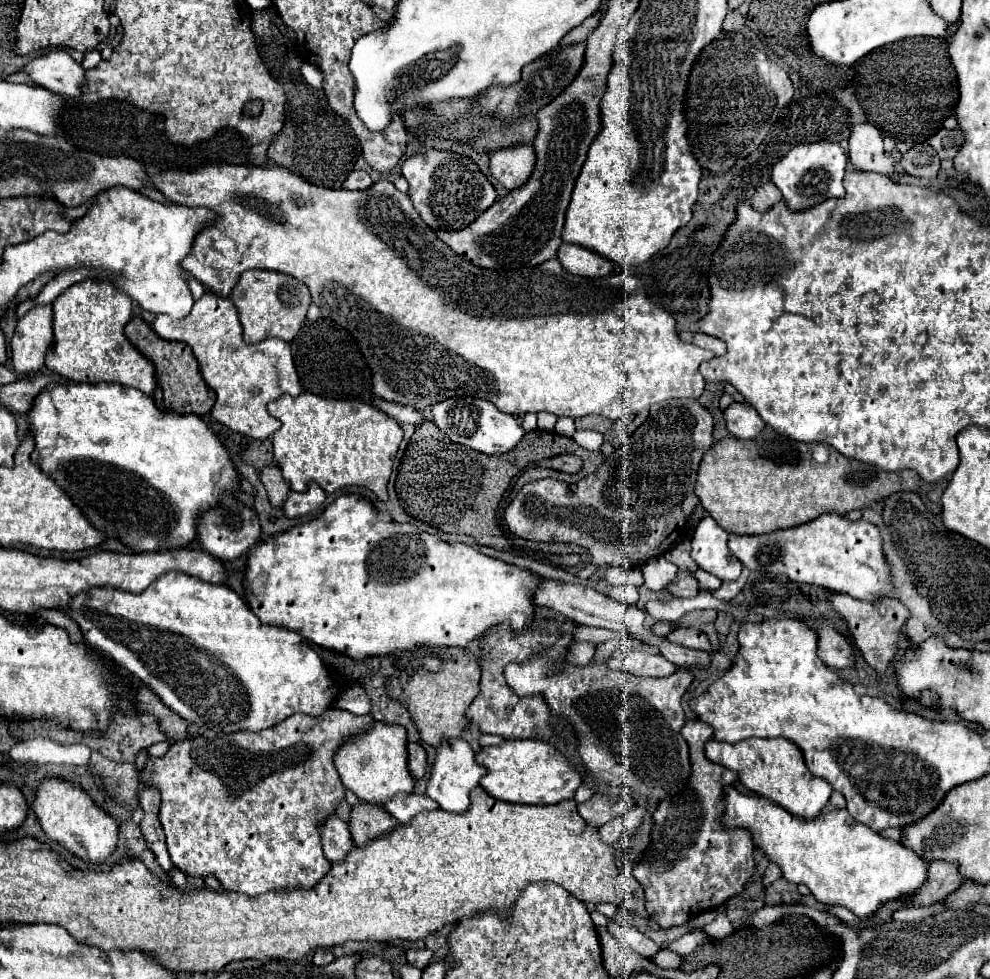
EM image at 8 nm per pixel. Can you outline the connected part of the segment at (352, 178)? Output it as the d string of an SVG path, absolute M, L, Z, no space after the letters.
M354 170L354 172L348 176L348 180L344 182L344 188L346 188L346 190L366 190L366 188L370 188L370 184L372 184L372 180L370 180L370 176L368 176L366 172Z

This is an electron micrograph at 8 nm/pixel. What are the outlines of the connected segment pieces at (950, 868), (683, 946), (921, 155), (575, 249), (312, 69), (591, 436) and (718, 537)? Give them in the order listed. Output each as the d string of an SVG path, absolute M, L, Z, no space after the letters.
M936 860L930 864L930 872L928 872L928 880L924 884L924 888L920 888L920 892L912 898L906 898L902 902L890 902L886 906L882 906L878 910L878 914L874 914L876 918L880 918L882 922L890 922L890 914L896 908L910 908L910 906L928 906L928 904L936 904L940 900L944 900L946 896L950 896L954 890L958 890L962 886L962 874L958 872L958 864L954 862L946 862L946 860Z
M690 932L690 934L684 934L684 936L676 938L674 942L668 942L664 948L666 948L666 950L672 950L672 952L676 952L676 954L684 954L684 956L686 956L686 954L694 952L696 946L702 944L706 938L708 938L708 936L706 936L704 932Z
M918 144L916 148L910 148L900 158L900 164L906 174L916 178L936 178L940 170L940 158L928 144Z
M562 244L558 248L558 260L562 268L570 274L576 276L586 276L586 278L596 278L596 276L606 276L612 270L612 262L602 258L600 254L586 250L582 246L574 244Z
M304 64L304 80L312 86L312 88L322 88L322 72L318 70L318 66L314 64Z
M576 430L572 438L586 450L600 450L600 446L604 442L604 436L594 430Z
M710 516L702 518L694 532L692 558L702 570L714 574L722 582L732 582L742 572L742 562L728 550L728 532Z

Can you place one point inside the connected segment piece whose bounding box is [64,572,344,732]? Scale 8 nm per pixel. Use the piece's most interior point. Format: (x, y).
(197, 645)

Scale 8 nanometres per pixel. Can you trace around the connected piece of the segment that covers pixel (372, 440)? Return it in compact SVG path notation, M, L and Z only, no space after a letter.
M304 392L300 396L282 394L268 404L268 412L282 422L282 428L272 436L274 458L292 490L302 492L306 490L308 482L318 482L328 494L342 486L364 486L372 490L382 502L388 500L386 484L392 472L396 450L402 442L402 428L386 412L362 400L330 400L310 392Z

